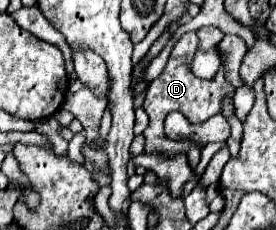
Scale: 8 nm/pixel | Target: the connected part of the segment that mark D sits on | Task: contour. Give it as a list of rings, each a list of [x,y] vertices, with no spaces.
[[[191,31],[191,33],[185,33],[177,45],[173,47],[171,55],[169,55],[169,61],[163,69],[163,73],[151,81],[149,89],[147,89],[147,95],[145,95],[145,103],[143,103],[143,109],[147,111],[149,115],[149,127],[145,129],[145,139],[147,139],[147,147],[145,151],[147,153],[153,153],[153,151],[165,151],[165,153],[187,153],[189,149],[189,141],[169,141],[163,133],[163,121],[165,117],[171,113],[171,111],[181,111],[191,123],[203,123],[207,121],[209,117],[217,115],[221,111],[221,99],[223,97],[233,97],[235,95],[235,89],[225,81],[223,77],[223,65],[217,73],[215,79],[209,79],[209,81],[203,81],[203,79],[197,79],[193,73],[191,73],[191,59],[195,55],[195,49],[197,49],[197,35]]]

